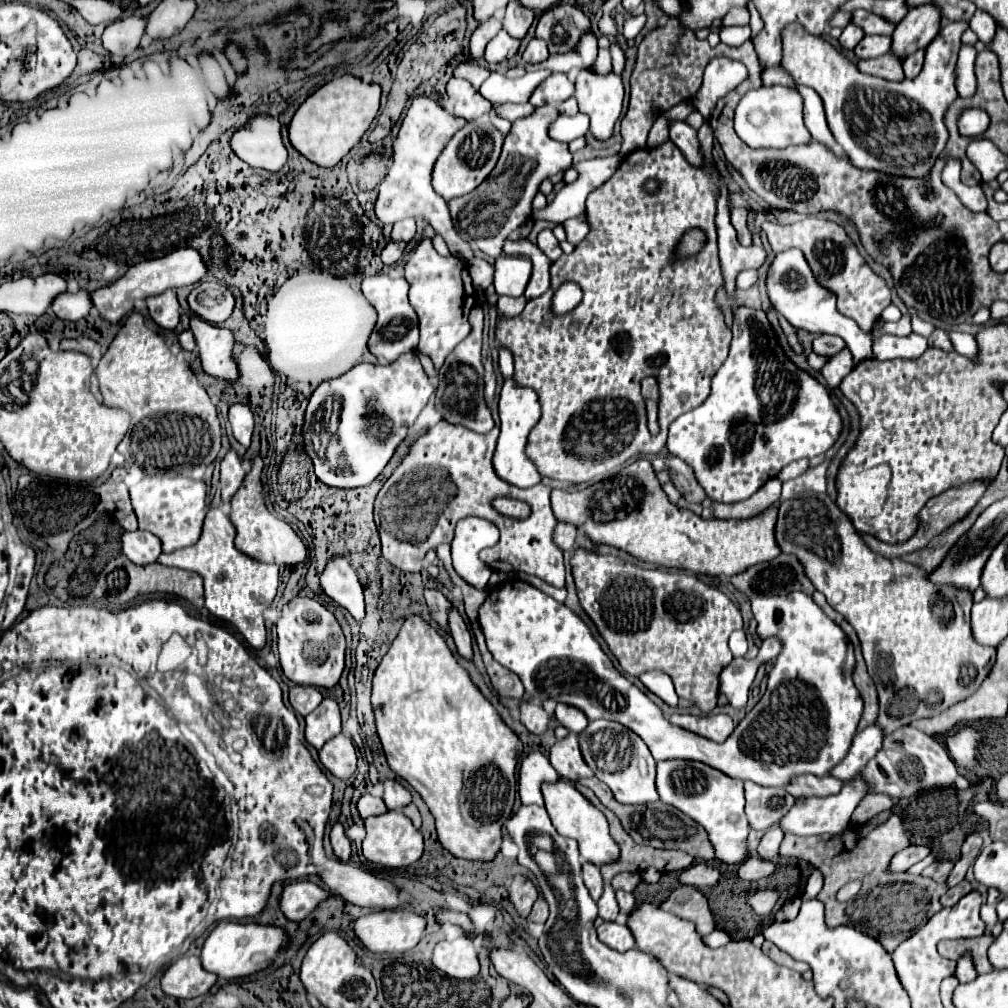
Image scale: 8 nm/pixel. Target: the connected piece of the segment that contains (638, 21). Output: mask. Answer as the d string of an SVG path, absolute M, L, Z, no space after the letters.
M645 14L627 18L627 20L625 20L625 28L623 28L623 36L625 36L625 40L633 40L633 38L641 32L641 28L645 26L645 22L647 22L647 16L645 16Z

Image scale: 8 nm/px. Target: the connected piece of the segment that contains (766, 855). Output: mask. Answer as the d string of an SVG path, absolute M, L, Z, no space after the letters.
M772 828L761 838L761 841L756 849L761 858L765 860L773 860L779 855L779 846L782 842L784 833L779 828Z

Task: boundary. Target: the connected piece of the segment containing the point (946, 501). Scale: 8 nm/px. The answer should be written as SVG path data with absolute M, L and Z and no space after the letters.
M989 478L989 480L975 480L975 482L965 482L963 486L949 488L947 492L943 492L943 494L931 498L931 500L925 504L925 508L921 510L921 524L919 524L919 530L915 532L915 536L913 536L911 540L907 540L907 542L903 542L903 544L893 544L893 546L891 546L891 544L873 540L871 536L863 536L863 538L865 538L865 542L867 542L867 546L869 546L871 550L877 550L879 554L885 554L887 558L893 558L893 556L907 556L907 554L911 554L913 550L921 550L921 548L925 548L935 536L939 536L941 532L945 532L949 526L961 522L961 520L973 510L973 506L983 498L983 494L985 494L985 490L989 488L991 482L993 482L993 478Z

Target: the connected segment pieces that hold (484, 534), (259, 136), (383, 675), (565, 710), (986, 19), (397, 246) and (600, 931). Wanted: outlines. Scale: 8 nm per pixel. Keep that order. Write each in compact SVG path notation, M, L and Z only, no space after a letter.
M463 518L455 528L455 538L451 544L453 550L453 566L459 576L483 590L489 582L493 570L481 562L479 552L483 548L493 546L499 540L499 530L489 520L483 518Z
M259 114L247 120L245 126L237 128L231 136L231 150L249 166L253 168L265 168L265 170L281 170L281 166L287 162L287 150L281 142L279 132L279 120L269 114Z
M413 614L403 622L389 652L377 666L371 702L387 764L421 794L435 816L443 848L465 860L493 860L501 846L503 822L511 818L517 794L515 770L523 754L523 744L473 684L469 672L457 662L439 630L421 616Z
M557 704L555 718L557 718L565 728L569 728L569 730L573 730L573 732L577 732L577 734L581 734L581 732L587 728L587 724L589 724L589 720L581 714L581 710L577 710L577 708L573 708L573 706L565 706L565 704Z
M977 10L973 14L969 26L977 34L977 38L981 42L985 42L985 44L989 44L993 40L993 36L995 36L995 20L987 12L983 12L983 10Z
M389 242L389 244L385 246L385 250L381 252L381 260L383 260L383 264L391 266L391 264L395 264L397 260L401 260L405 246L407 246L405 242Z
M603 922L597 928L597 936L601 942L605 942L609 948L613 948L617 952L627 952L627 950L635 948L635 938L633 938L631 930L619 922Z

